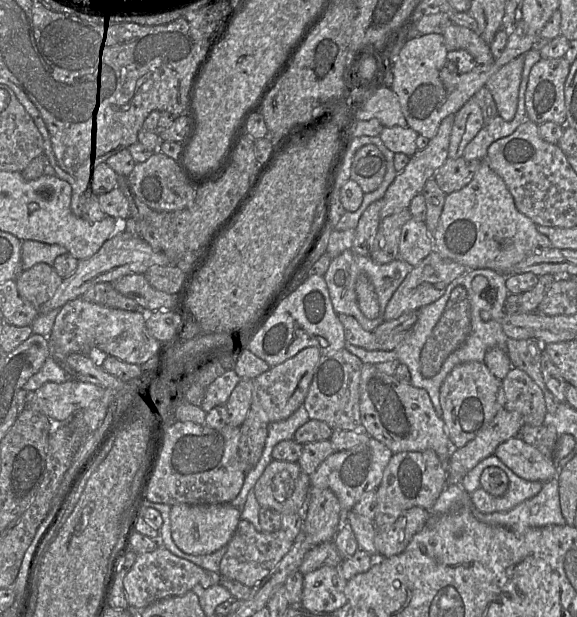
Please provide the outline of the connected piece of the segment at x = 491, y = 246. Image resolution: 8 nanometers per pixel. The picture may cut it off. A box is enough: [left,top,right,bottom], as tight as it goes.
[433,160,553,275]

